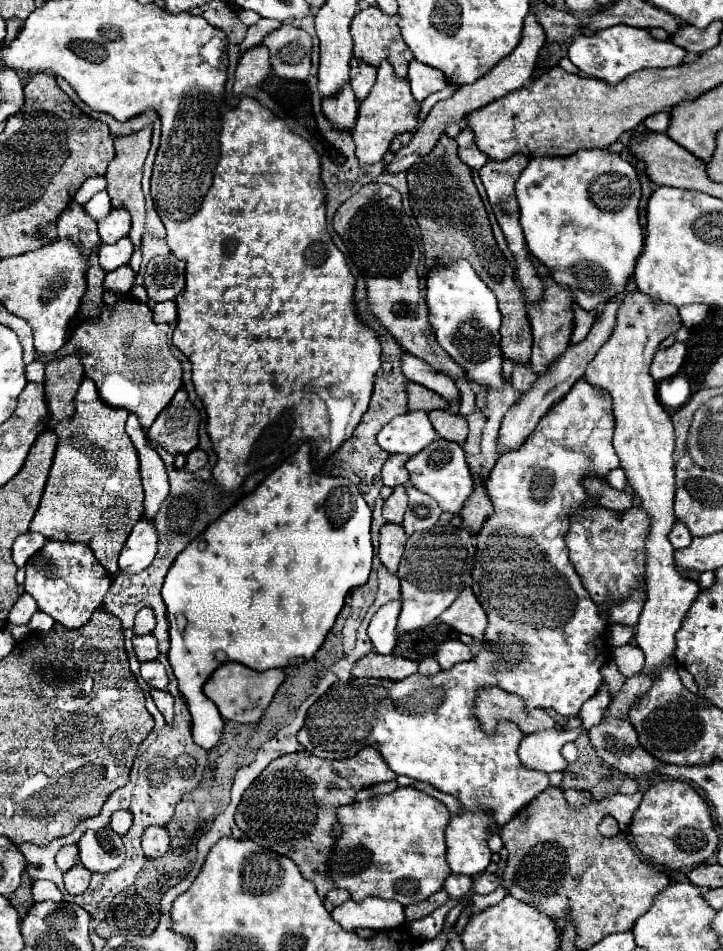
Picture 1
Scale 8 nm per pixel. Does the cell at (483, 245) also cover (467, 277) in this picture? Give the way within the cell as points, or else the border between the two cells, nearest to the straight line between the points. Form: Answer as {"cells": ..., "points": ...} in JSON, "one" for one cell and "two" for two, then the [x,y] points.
{"cells":"two","points":[[429,269],[434,268],[436,265],[445,265],[457,260],[468,260],[473,265],[475,272],[481,277],[481,280],[493,291],[498,303]]}

